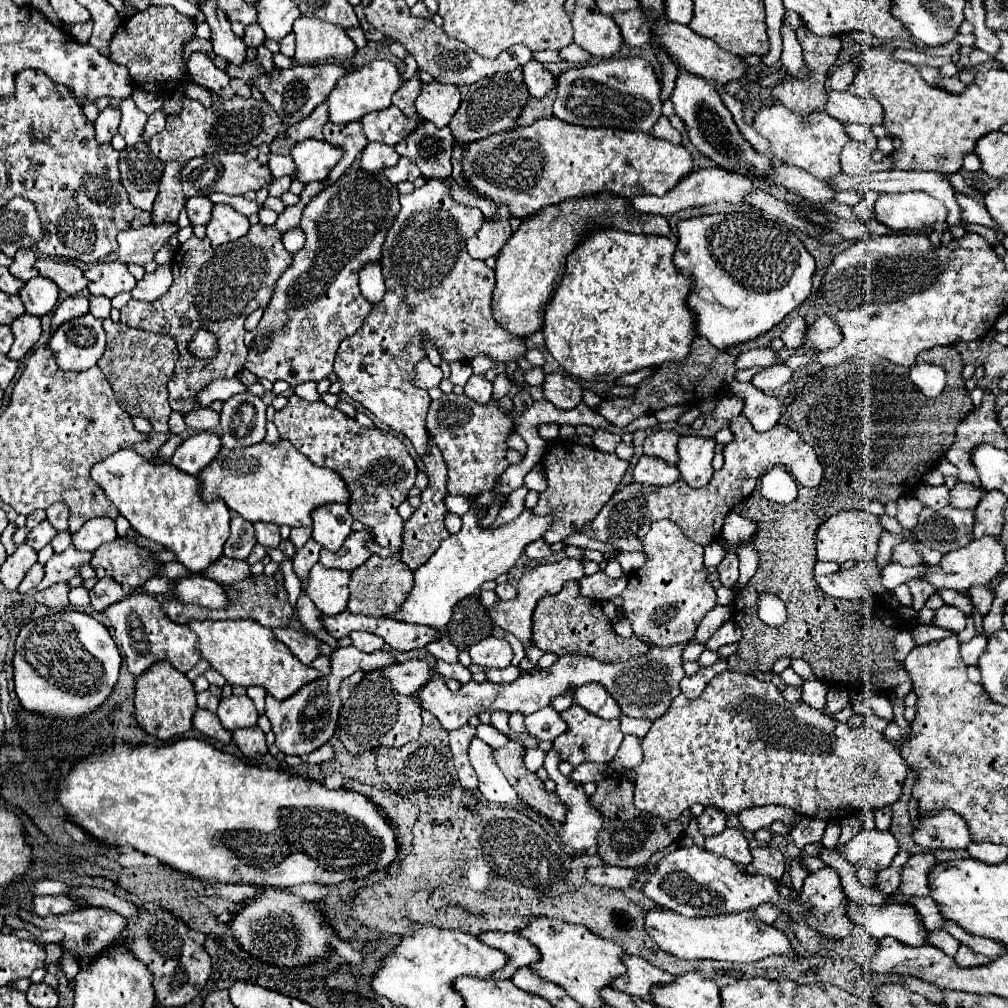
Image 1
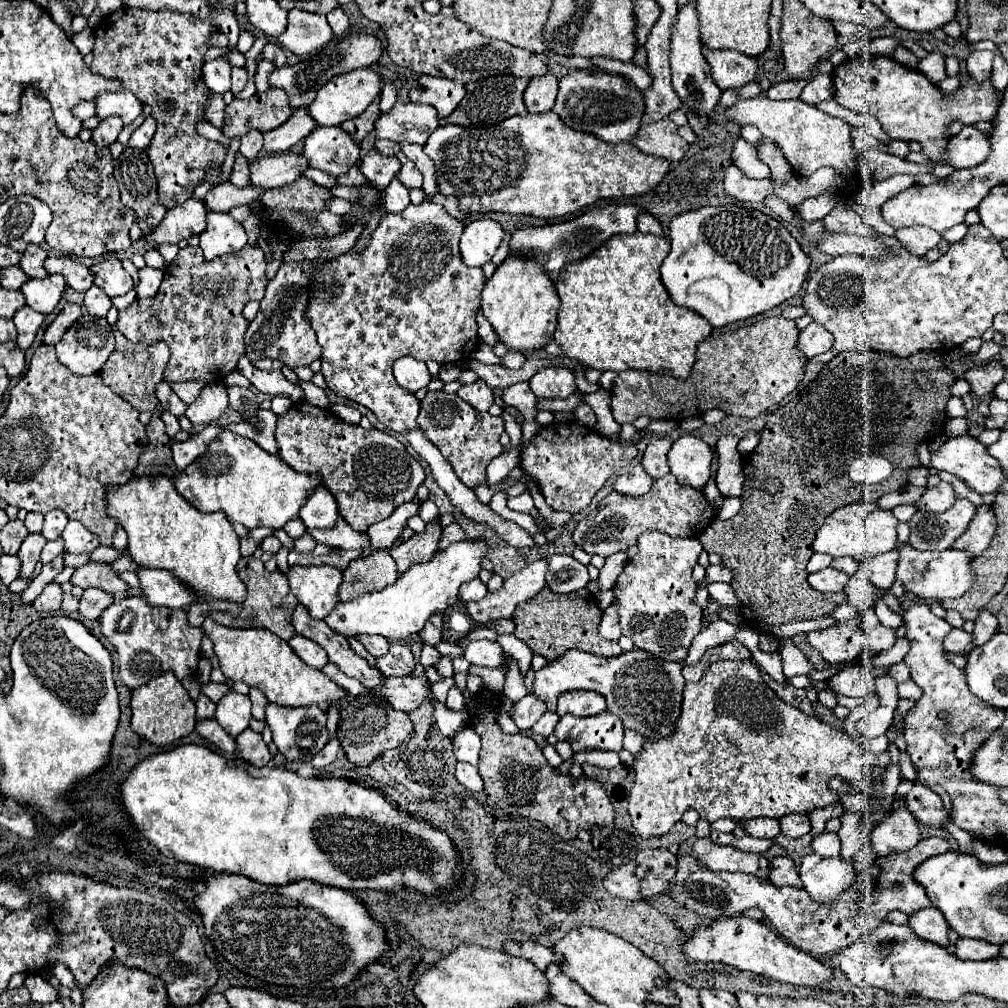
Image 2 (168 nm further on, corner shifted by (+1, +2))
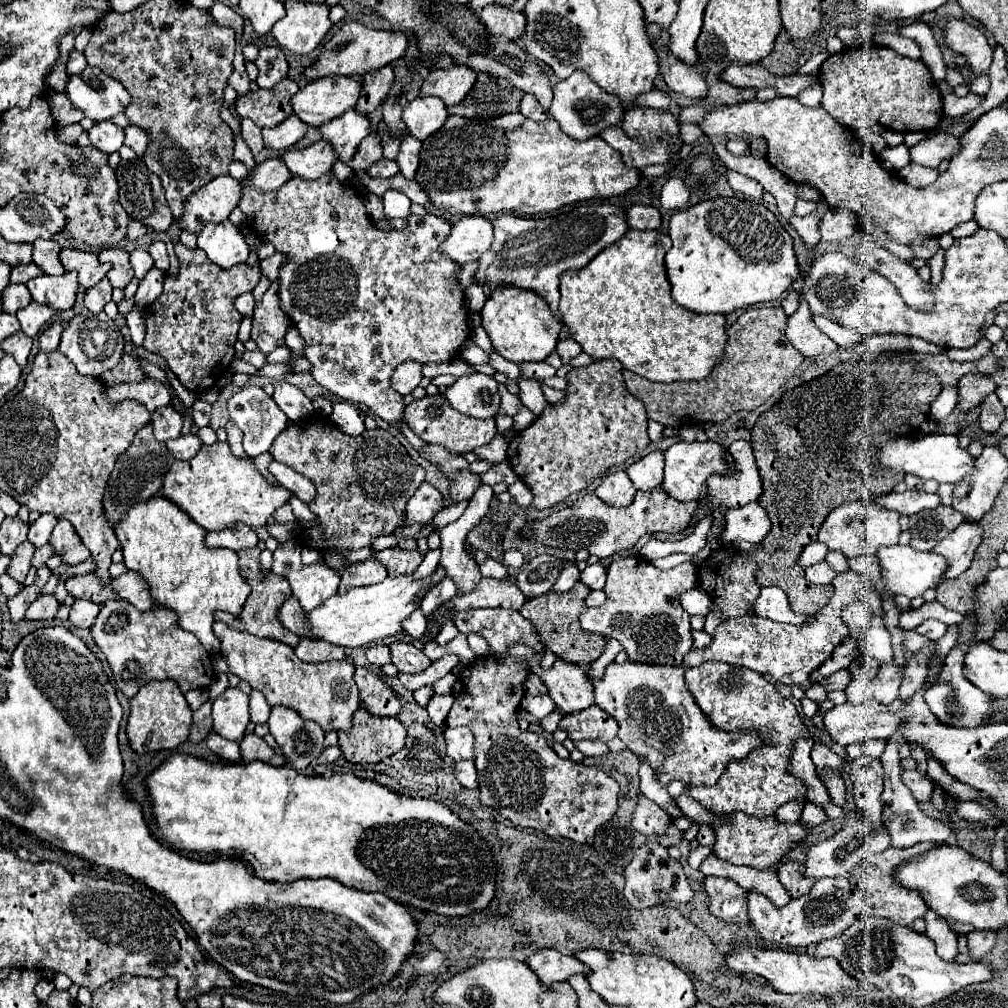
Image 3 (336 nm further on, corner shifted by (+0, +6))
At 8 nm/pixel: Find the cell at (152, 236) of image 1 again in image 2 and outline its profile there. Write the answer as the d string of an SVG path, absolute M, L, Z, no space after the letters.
M189 199L183 205L169 209L161 225L157 225L157 229L151 229L141 239L151 247L159 247L163 243L179 243L195 233L201 233L205 229L205 217L207 211L203 207L203 201Z

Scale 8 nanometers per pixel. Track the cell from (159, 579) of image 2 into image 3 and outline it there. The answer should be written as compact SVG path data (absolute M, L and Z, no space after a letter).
M126 571L124 575L112 579L112 587L114 587L114 591L118 593L120 599L130 601L140 611L148 611L154 605L152 597L150 597L150 591L144 585L142 577L136 577L132 571Z

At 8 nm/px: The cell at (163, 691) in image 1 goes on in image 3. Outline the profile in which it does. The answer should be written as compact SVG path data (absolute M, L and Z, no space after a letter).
M150 681L142 685L136 697L130 701L130 715L128 715L128 741L134 753L144 755L150 751L174 749L186 741L188 729L192 723L192 709L188 707L178 683L174 681Z

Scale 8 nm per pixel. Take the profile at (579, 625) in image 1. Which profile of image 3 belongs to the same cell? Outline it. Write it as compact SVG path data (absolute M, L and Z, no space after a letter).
M576 583L568 593L562 593L562 595L544 593L544 595L532 597L520 609L522 617L526 617L528 621L532 621L532 625L536 627L536 631L538 631L538 635L540 635L540 639L546 645L548 651L552 651L562 661L576 663L576 665L582 665L582 667L588 665L588 663L592 663L592 661L596 661L600 657L600 653L604 651L604 645L606 645L604 637L594 635L594 633L586 633L586 631L580 629L578 615L582 611L586 611L584 597L588 593L590 593L588 585Z

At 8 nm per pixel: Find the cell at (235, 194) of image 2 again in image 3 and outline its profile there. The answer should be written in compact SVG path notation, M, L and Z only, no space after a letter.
M276 157L276 159L268 159L260 165L256 165L254 173L250 177L250 183L262 191L276 191L288 179L292 179L290 169L286 169L286 163L280 157Z

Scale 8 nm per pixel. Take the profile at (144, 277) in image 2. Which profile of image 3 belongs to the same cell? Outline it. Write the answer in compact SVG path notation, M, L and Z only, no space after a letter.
M156 267L150 269L148 275L140 281L138 291L136 291L136 295L134 295L136 305L140 305L140 307L152 305L152 303L158 299L158 295L162 293L162 281L164 281L164 275L162 275Z

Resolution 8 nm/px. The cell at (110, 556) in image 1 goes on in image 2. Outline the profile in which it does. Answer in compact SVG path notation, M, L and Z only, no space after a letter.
M87 563L75 571L71 577L73 585L79 585L83 589L87 587L101 587L113 595L119 595L127 589L127 583L119 577L117 571L111 569L109 563Z

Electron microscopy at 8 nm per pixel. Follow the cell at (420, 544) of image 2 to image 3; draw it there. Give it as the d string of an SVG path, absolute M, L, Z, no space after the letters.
M400 547L378 551L374 557L386 567L388 577L398 577L400 573L414 573L416 567L422 563L422 555L418 551L404 551Z

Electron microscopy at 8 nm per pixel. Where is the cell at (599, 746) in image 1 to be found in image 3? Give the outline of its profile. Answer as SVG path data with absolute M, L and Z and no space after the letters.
M592 705L584 711L564 715L564 719L560 721L560 729L564 729L572 741L600 739L606 743L616 737L618 723L606 711L598 709L598 705Z

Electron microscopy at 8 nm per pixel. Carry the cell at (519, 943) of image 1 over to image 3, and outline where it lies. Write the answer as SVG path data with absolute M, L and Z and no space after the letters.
M540 949L532 957L528 957L528 967L538 975L544 985L552 985L558 981L568 981L576 973L586 975L586 965L576 957L568 957L558 953L556 949Z

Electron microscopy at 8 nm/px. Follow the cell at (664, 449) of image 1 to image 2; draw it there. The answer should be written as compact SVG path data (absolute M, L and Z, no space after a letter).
M655 437L655 439L647 445L641 465L645 467L645 471L647 471L653 479L659 479L659 477L663 477L663 475L669 473L667 453L669 453L669 449L671 449L671 443L673 443L671 437Z

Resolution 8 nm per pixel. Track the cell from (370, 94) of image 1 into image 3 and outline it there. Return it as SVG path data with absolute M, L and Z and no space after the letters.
M334 75L308 81L292 99L294 115L306 125L318 127L328 119L340 117L344 111L354 109L362 85L352 77Z

